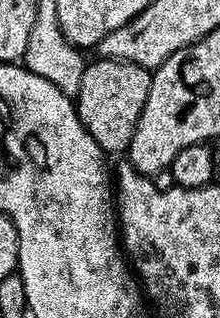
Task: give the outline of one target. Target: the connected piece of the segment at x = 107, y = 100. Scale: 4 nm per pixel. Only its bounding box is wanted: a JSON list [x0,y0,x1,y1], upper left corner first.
[76,59,151,154]

